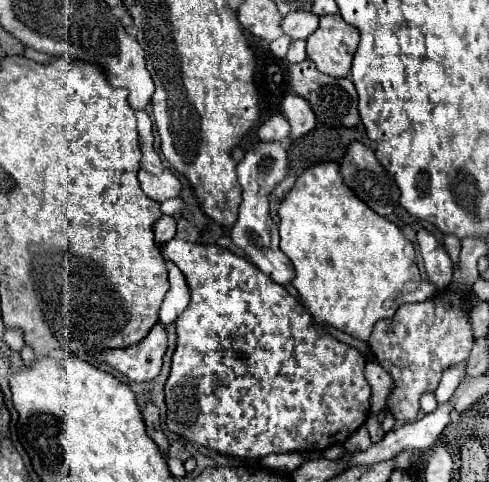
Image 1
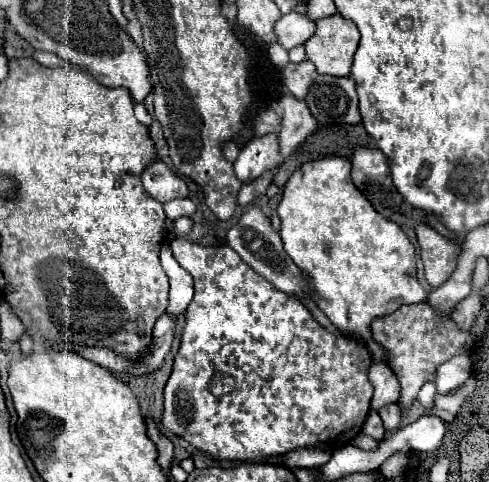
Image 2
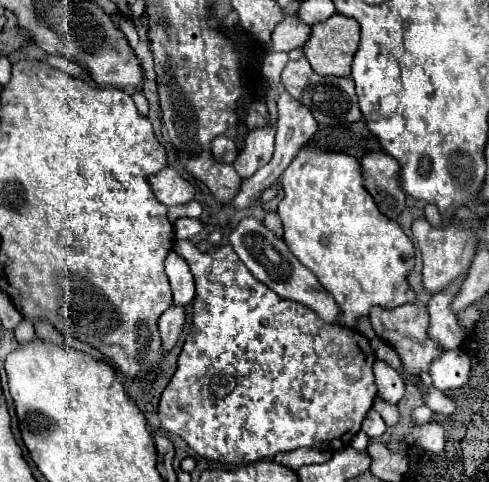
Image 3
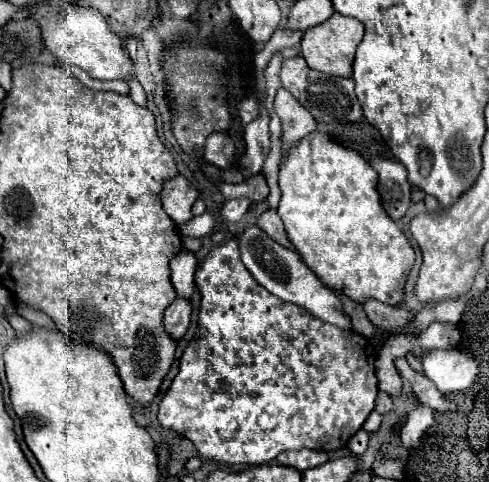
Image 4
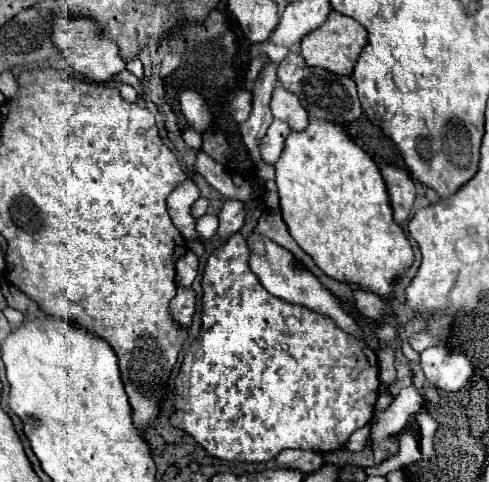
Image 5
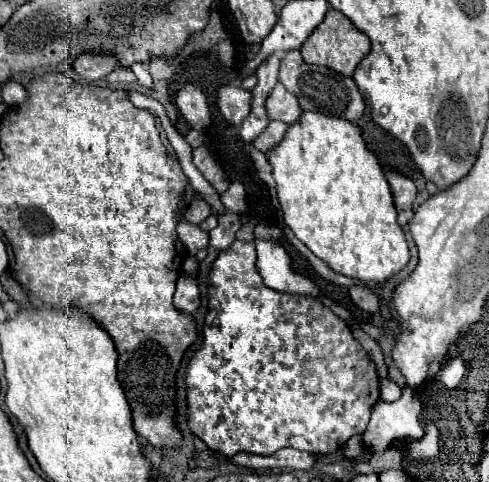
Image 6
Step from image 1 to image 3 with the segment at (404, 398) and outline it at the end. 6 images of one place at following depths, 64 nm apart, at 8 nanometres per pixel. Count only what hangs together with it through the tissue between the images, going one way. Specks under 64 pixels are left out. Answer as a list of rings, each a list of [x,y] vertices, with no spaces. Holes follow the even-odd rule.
[[[404,304],[394,310],[384,310],[384,308],[372,308],[370,312],[370,322],[382,340],[386,340],[400,356],[402,360],[402,378],[404,382],[412,384],[416,378],[420,378],[422,372],[430,370],[430,364],[444,352],[444,348],[428,336],[428,308],[424,304]]]

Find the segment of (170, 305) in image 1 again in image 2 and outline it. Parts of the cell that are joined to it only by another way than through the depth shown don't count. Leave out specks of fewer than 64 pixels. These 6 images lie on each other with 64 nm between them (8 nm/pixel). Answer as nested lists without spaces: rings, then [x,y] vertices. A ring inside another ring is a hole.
[[[162,242],[160,262],[162,262],[162,268],[164,268],[168,280],[170,280],[170,294],[168,294],[166,314],[180,316],[188,308],[188,304],[192,302],[194,286],[192,286],[192,278],[188,276],[188,272],[184,272],[184,268],[180,268],[180,264],[170,254],[172,252],[170,252],[168,242]]]

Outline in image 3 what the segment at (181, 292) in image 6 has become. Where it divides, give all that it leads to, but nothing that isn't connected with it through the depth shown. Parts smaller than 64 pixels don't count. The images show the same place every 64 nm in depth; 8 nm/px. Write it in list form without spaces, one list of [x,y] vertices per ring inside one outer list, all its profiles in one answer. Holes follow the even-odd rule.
[[[170,306],[158,320],[158,328],[160,328],[160,338],[164,344],[164,354],[168,354],[172,350],[172,346],[176,344],[180,332],[182,332],[182,324],[184,324],[184,308],[182,306]]]

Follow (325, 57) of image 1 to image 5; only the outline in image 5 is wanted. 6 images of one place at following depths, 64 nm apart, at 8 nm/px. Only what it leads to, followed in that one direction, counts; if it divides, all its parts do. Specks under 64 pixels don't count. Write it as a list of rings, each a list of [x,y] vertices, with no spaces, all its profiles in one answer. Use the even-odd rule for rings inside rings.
[[[332,12],[328,20],[320,28],[316,28],[316,32],[308,32],[308,36],[304,36],[300,46],[308,66],[318,66],[342,76],[350,76],[362,48],[366,46],[366,28],[340,12]]]

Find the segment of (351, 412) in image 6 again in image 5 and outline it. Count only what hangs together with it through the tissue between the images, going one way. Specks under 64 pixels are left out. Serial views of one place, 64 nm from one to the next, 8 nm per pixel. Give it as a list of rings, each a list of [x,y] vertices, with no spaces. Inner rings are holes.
[[[232,234],[224,246],[214,250],[208,256],[208,262],[204,266],[204,276],[202,276],[202,328],[198,338],[190,344],[186,350],[182,368],[174,380],[174,400],[172,400],[172,414],[170,414],[170,424],[184,430],[190,434],[204,450],[208,456],[230,460],[230,462],[268,462],[278,452],[286,448],[300,448],[300,450],[314,450],[314,452],[332,452],[338,448],[344,448],[348,442],[350,434],[362,426],[366,426],[374,414],[374,406],[378,400],[378,388],[380,388],[380,378],[378,378],[378,360],[376,352],[362,340],[352,338],[350,334],[342,332],[332,320],[326,316],[320,316],[316,312],[310,312],[302,306],[288,304],[270,292],[262,288],[258,282],[256,274],[248,266],[248,246],[242,234]]]

